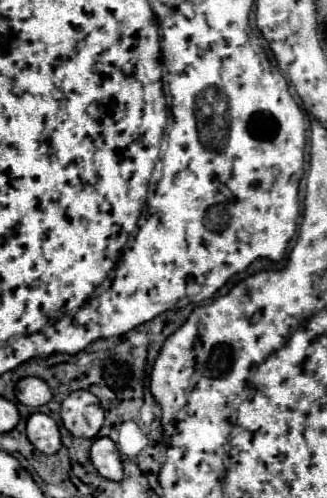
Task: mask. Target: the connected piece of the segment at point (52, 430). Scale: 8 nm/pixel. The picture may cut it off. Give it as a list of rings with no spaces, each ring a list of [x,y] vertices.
[[[32,414],[26,426],[28,440],[44,454],[56,454],[62,446],[56,422],[48,414]]]

